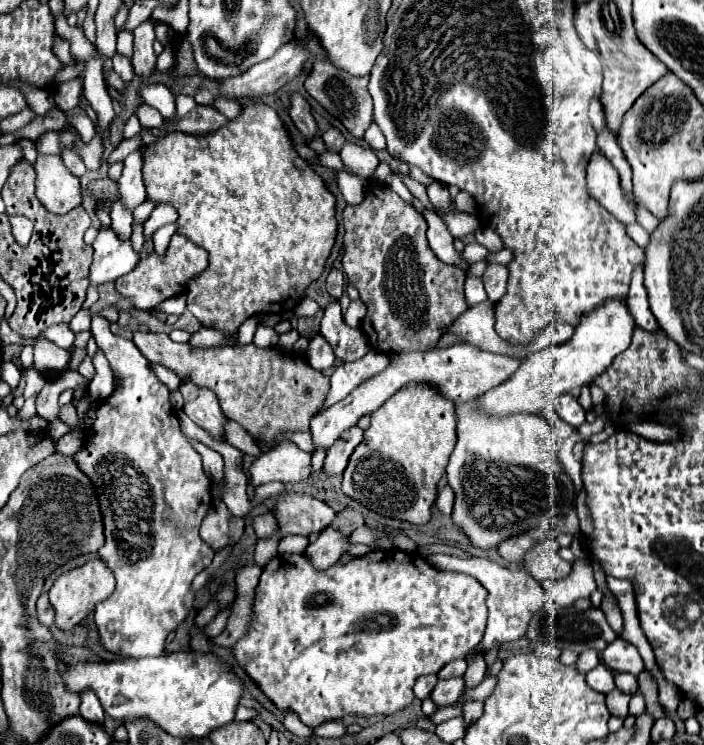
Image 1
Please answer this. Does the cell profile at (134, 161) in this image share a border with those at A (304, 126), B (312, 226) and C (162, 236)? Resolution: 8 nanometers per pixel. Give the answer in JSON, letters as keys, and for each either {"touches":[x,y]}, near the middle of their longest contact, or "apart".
{"A":"apart","B":{"touches":[142,174]},"C":"apart"}

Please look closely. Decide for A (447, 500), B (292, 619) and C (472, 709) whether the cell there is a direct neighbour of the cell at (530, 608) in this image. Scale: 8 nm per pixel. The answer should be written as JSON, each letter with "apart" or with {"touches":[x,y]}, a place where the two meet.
{"A":"apart","B":{"touches":[479,583]},"C":"apart"}

